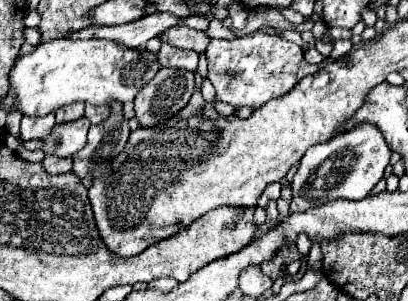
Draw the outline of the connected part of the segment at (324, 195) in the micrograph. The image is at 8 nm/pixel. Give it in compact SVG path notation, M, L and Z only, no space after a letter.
M364 122L362 126L356 126L342 136L332 138L330 142L310 146L300 160L298 172L292 180L290 212L308 210L312 206L320 206L322 202L330 202L336 198L362 200L384 176L390 156L392 150L390 146L386 146L382 132L378 132L378 128L370 122Z

